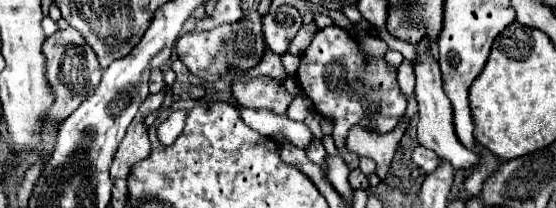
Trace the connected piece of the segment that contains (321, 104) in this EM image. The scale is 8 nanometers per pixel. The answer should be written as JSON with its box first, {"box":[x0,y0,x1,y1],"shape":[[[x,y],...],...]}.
{"box":[296,26,408,170],"shape":[[[328,26],[316,32],[312,44],[300,56],[300,66],[296,80],[304,94],[312,100],[318,114],[334,120],[332,138],[336,142],[338,154],[344,158],[350,170],[358,168],[360,156],[346,148],[348,130],[360,124],[366,130],[386,134],[394,130],[400,118],[406,114],[408,98],[398,90],[396,68],[392,68],[384,56],[368,56],[346,30],[338,26]]]}

